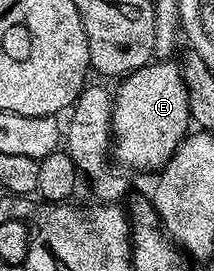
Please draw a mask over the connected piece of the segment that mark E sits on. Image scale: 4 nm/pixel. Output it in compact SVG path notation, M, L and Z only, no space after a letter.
M153 60L138 68L132 74L124 75L120 86L114 90L112 99L112 141L110 154L124 166L132 170L159 171L174 156L181 142L190 133L190 115L188 113L188 93L184 83L184 73L172 60Z

